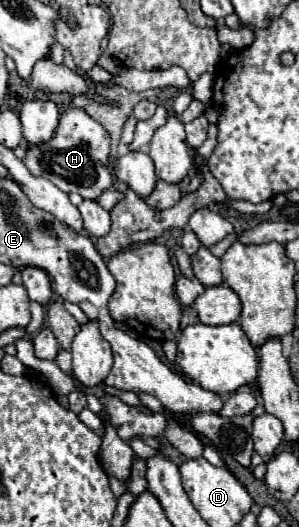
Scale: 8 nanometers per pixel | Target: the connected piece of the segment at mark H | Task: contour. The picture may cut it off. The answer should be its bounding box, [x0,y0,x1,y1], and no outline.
[23,107,113,199]

